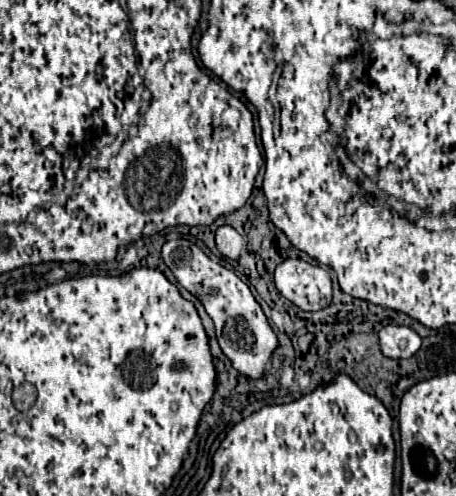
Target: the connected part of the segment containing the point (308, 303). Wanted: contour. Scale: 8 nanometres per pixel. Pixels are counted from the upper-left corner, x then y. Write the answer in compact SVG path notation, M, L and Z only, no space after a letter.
M285 259L275 269L279 293L303 311L321 311L331 303L331 271L303 259Z

